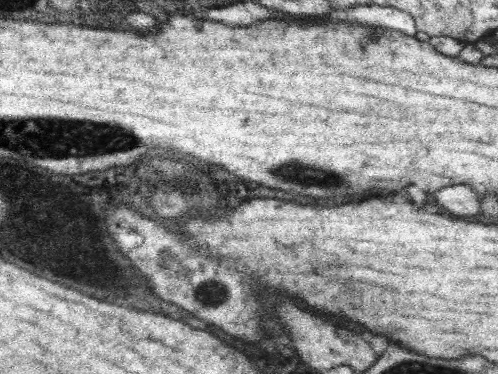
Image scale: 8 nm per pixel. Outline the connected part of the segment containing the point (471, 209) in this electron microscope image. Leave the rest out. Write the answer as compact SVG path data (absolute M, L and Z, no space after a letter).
M469 184L445 186L433 193L439 206L443 206L454 216L469 218L481 212L481 195Z

